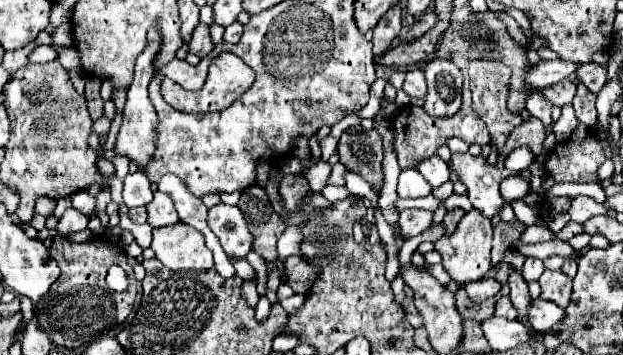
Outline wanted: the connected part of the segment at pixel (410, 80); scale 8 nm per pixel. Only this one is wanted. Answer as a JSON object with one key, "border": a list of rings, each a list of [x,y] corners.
{"border":[[[412,69],[408,75],[406,75],[406,81],[404,81],[404,87],[402,87],[410,97],[416,97],[416,99],[424,99],[426,97],[426,77],[424,77],[424,71],[422,69]]]}

